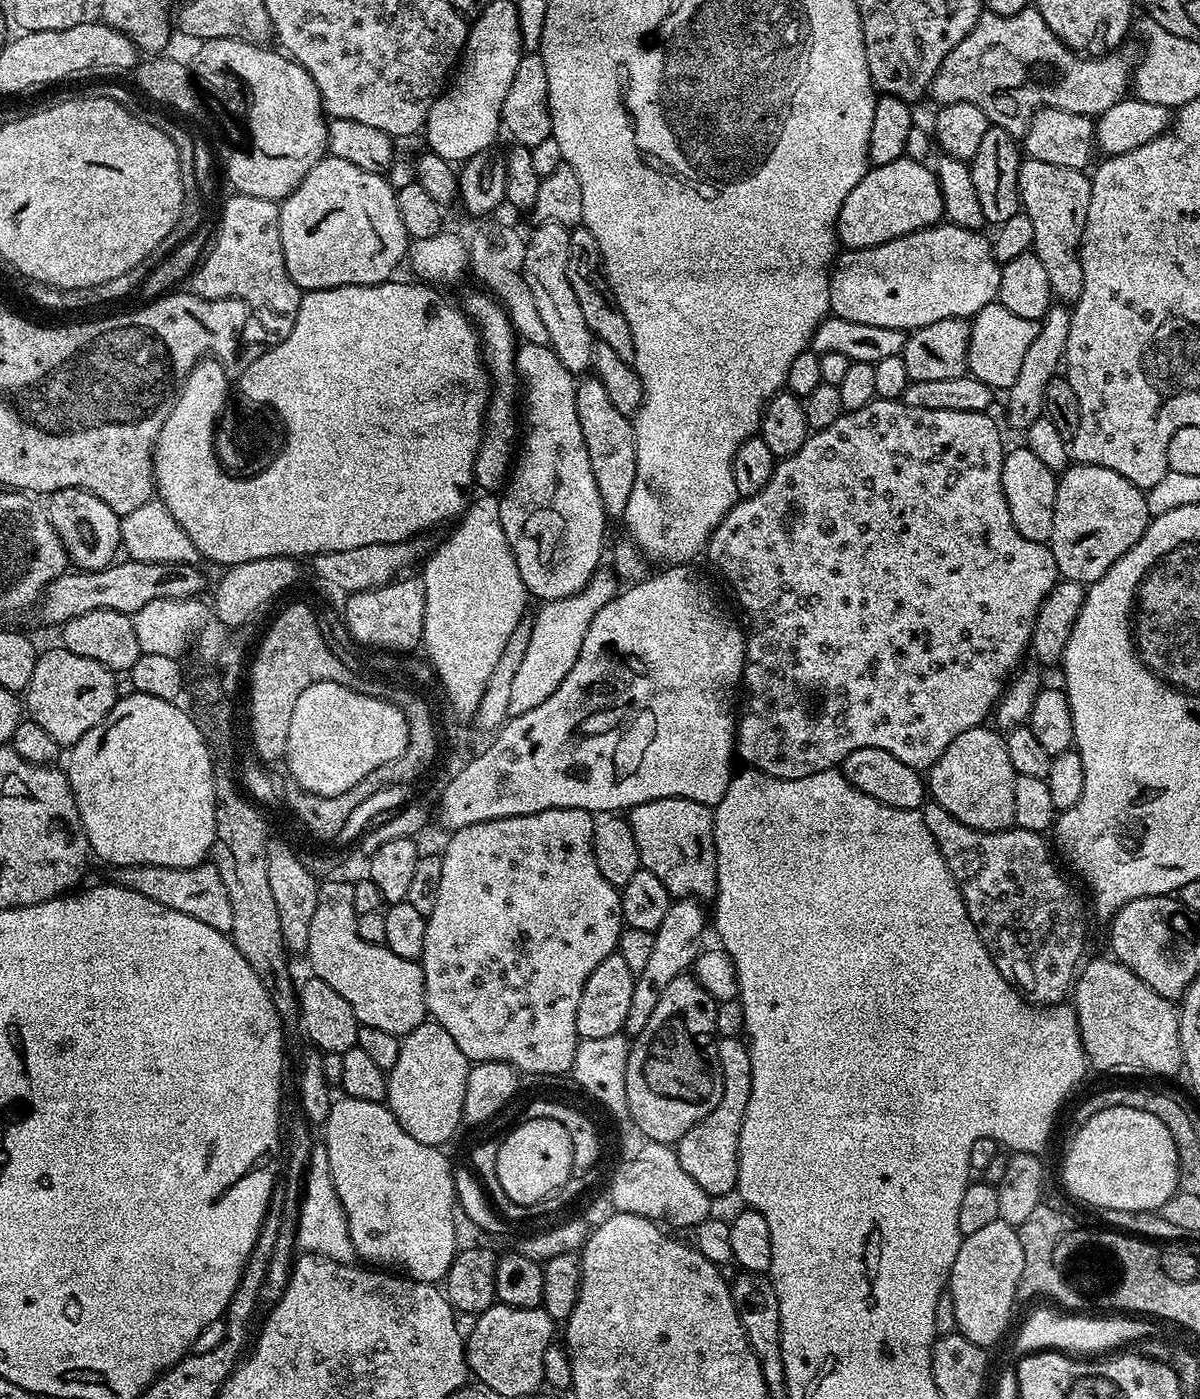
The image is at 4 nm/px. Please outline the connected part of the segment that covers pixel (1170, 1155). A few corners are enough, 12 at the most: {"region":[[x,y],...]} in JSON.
{"region":[[1098,1110],[1064,1156],[1069,1197],[1155,1213],[1179,1185],[1162,1118]]}

